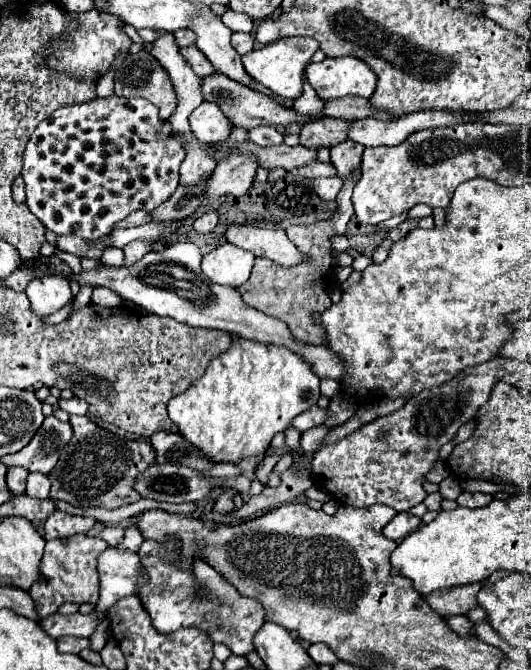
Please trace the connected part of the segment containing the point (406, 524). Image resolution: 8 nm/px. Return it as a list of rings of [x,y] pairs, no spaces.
[[[400,512],[400,514],[396,514],[396,518],[392,518],[392,520],[388,522],[388,526],[384,526],[382,534],[384,534],[386,538],[390,538],[390,540],[402,540],[402,538],[406,538],[410,532],[414,532],[420,524],[422,524],[420,518],[412,516],[410,512]]]

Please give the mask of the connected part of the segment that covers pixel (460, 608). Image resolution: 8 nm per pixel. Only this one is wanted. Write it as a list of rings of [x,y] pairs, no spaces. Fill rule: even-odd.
[[[478,582],[478,584],[458,586],[458,588],[444,588],[444,590],[436,590],[436,592],[428,594],[428,596],[422,596],[422,598],[442,618],[458,616],[458,614],[466,614],[470,608],[476,606],[476,594],[478,594],[480,586],[482,584]]]

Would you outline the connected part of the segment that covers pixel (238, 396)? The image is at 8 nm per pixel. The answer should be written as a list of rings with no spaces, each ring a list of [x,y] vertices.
[[[236,338],[226,352],[218,354],[218,358],[208,364],[208,370],[202,378],[192,382],[192,386],[184,394],[178,394],[168,402],[168,414],[172,422],[178,424],[178,432],[188,442],[198,446],[206,456],[216,462],[236,462],[252,454],[264,454],[270,446],[272,436],[276,432],[284,432],[290,426],[290,420],[314,406],[318,398],[320,378],[316,376],[312,366],[308,366],[304,358],[300,358],[300,354],[284,346]]]

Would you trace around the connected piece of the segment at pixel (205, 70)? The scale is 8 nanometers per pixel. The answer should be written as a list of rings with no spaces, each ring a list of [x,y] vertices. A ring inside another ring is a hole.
[[[186,46],[186,48],[180,48],[182,56],[192,64],[192,70],[200,76],[200,78],[206,78],[206,76],[212,76],[216,74],[216,68],[208,62],[208,58],[198,50],[198,46]]]

